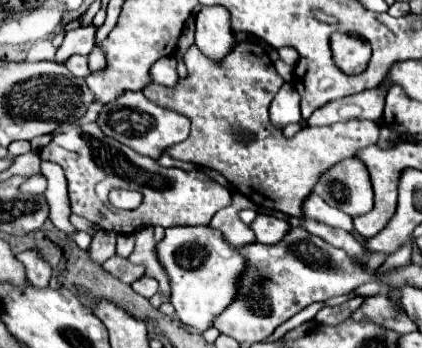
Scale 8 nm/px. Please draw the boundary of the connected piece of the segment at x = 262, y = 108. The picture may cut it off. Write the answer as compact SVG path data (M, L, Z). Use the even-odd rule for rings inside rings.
M251 41L235 43L235 49L219 65L191 45L185 53L187 77L179 77L175 87L145 85L143 95L155 105L183 113L191 121L191 133L167 153L181 161L219 171L239 193L255 205L277 209L291 217L303 217L301 205L311 193L319 175L337 161L355 155L359 149L377 143L379 125L373 121L347 121L327 127L301 129L293 139L285 139L269 123L269 105L281 89L283 79L275 71L267 51Z

